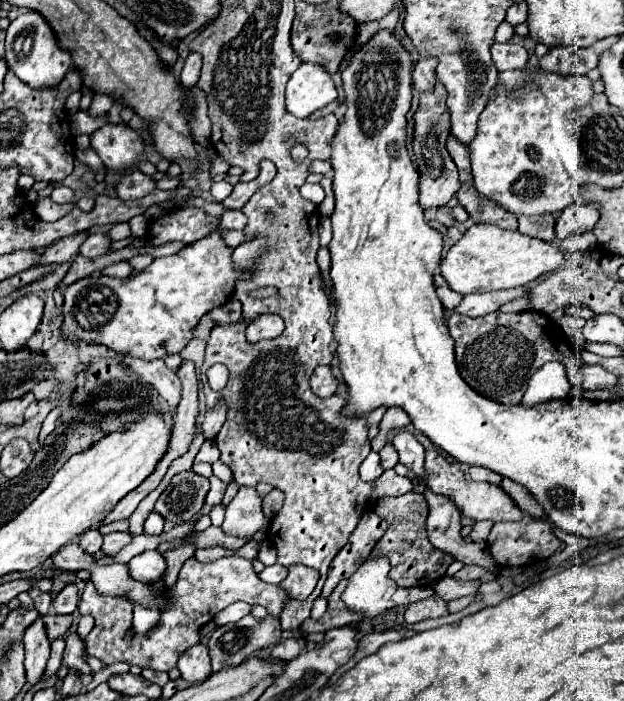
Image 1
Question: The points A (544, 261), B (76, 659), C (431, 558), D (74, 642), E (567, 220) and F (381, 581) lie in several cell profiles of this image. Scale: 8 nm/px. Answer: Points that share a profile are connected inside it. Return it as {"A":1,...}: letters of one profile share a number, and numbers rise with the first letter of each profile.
{"A":1,"B":2,"C":3,"D":2,"E":4,"F":5}

